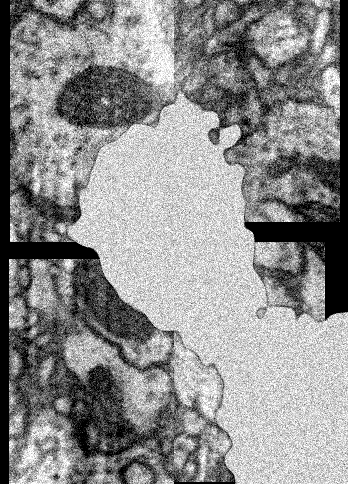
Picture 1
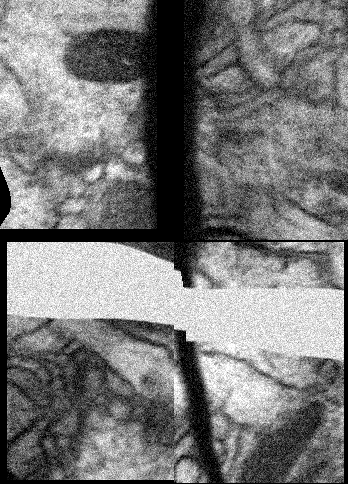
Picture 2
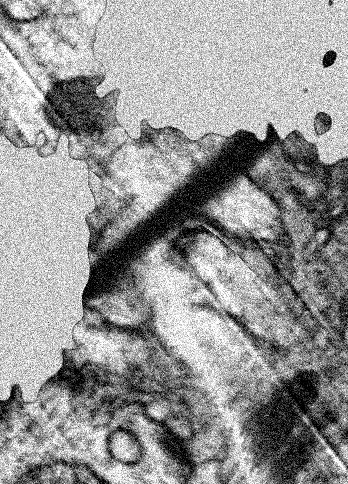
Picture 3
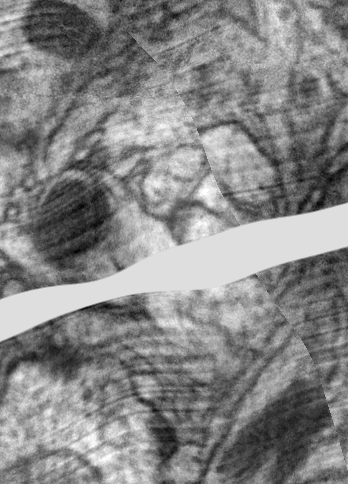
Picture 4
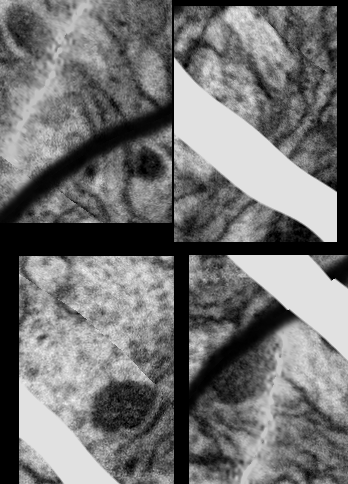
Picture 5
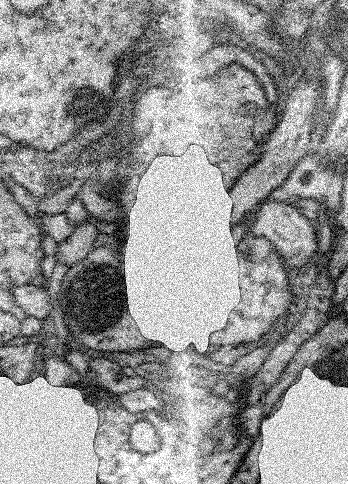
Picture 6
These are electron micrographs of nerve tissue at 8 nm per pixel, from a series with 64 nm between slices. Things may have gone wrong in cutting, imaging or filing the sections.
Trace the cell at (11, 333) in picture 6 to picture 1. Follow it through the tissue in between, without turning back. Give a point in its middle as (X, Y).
(16, 315)

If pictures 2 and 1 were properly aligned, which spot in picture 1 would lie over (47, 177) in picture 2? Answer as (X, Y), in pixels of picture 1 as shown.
(21, 211)

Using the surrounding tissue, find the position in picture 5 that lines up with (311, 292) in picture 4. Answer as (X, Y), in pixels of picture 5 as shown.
(332, 142)

